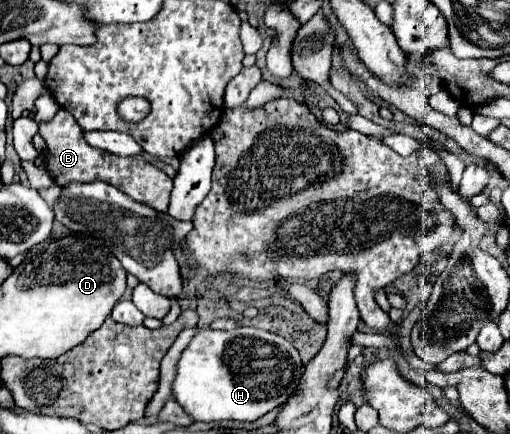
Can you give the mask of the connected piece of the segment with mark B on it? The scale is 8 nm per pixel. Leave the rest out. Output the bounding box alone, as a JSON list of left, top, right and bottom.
[39,109,173,211]

